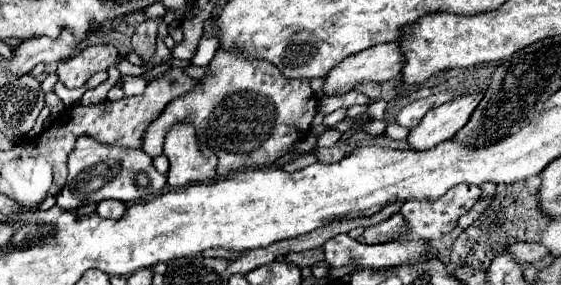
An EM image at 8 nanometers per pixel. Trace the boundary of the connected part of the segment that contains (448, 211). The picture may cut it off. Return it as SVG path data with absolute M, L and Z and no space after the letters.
M463 183L463 185L457 185L457 187L451 187L443 197L435 199L435 201L407 201L401 209L403 217L407 219L407 225L409 225L409 233L399 237L399 239L423 239L427 243L433 243L437 241L439 237L443 237L445 233L453 231L453 227L457 225L457 219L461 215L465 215L473 205L475 201L481 197L481 187L477 185L469 185L469 183Z

